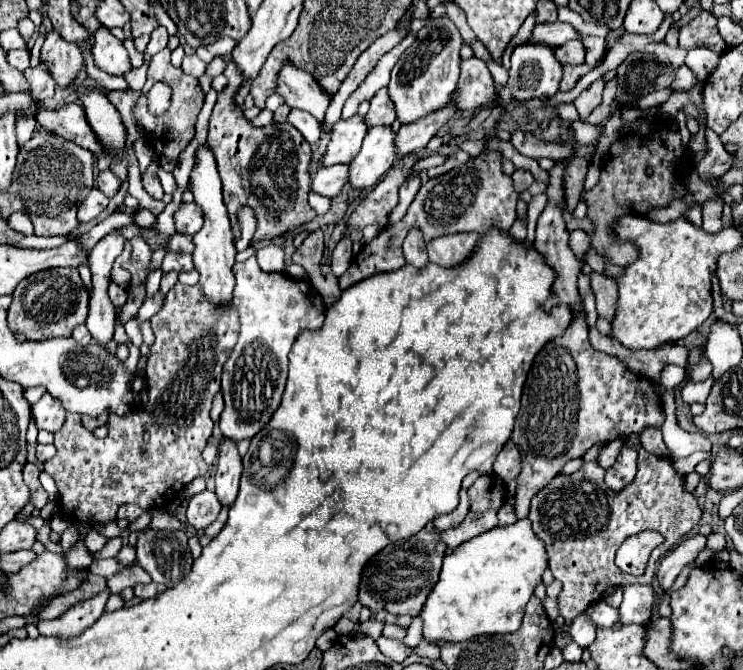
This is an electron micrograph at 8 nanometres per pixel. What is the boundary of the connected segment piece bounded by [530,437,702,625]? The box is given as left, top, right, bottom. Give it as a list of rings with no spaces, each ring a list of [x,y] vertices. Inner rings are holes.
[[[630,437],[628,443],[638,449],[638,475],[624,491],[614,493],[606,489],[604,469],[592,461],[568,477],[554,477],[554,481],[550,481],[550,485],[546,485],[546,489],[542,489],[538,497],[532,499],[532,529],[536,537],[544,541],[548,567],[554,579],[562,583],[558,601],[560,615],[564,617],[566,625],[584,613],[584,609],[588,609],[592,603],[600,601],[610,587],[648,583],[656,573],[656,561],[672,547],[676,547],[702,517],[694,495],[684,491],[684,477],[672,469],[672,461],[648,453],[640,445],[638,437]],[[646,529],[660,531],[666,541],[654,549],[644,577],[624,575],[614,565],[614,555],[630,535]]]

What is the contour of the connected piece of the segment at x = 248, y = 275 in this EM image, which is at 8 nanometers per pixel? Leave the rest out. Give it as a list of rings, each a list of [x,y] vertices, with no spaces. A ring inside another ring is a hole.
[[[254,257],[246,259],[244,263],[236,263],[234,277],[236,277],[236,287],[234,287],[232,305],[240,313],[240,339],[232,355],[224,363],[224,371],[222,371],[222,395],[224,395],[226,405],[220,415],[220,429],[224,437],[232,441],[240,441],[240,439],[254,437],[254,433],[258,433],[270,421],[274,409],[278,409],[282,393],[284,393],[284,385],[286,385],[286,375],[288,375],[288,353],[296,337],[304,329],[322,327],[324,305],[322,305],[318,291],[308,281],[302,281],[302,279],[298,281],[282,273],[264,273],[260,271]]]

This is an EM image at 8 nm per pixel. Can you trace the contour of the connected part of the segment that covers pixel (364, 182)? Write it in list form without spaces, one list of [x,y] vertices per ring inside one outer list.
[[[390,127],[366,133],[360,153],[350,163],[348,183],[352,189],[374,187],[390,171],[396,161],[394,137],[396,133]]]

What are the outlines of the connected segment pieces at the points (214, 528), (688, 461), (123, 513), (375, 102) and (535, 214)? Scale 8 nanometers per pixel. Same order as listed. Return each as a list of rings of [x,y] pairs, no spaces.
[[[224,507],[222,511],[220,511],[220,515],[218,515],[218,519],[210,525],[210,527],[206,527],[206,531],[204,531],[204,535],[206,537],[210,537],[210,539],[214,539],[220,531],[222,531],[222,527],[224,527],[224,523],[226,523],[226,515],[228,515],[228,509]]]
[[[698,451],[685,459],[681,459],[676,462],[673,462],[673,467],[678,473],[686,476],[687,474],[694,471],[695,466],[699,462],[705,459],[712,460],[711,457],[712,457],[711,451],[710,452]]]
[[[126,503],[126,505],[120,505],[120,509],[118,509],[118,519],[122,519],[122,517],[126,517],[126,519],[130,519],[130,521],[134,521],[136,517],[140,517],[144,511],[138,507],[138,505],[134,505],[134,503]]]
[[[380,89],[370,103],[370,111],[364,115],[364,123],[368,129],[378,125],[392,125],[394,123],[394,105],[390,105],[390,97],[386,97],[386,89]]]
[[[546,192],[536,195],[528,203],[527,210],[527,236],[525,243],[527,247],[530,247],[535,240],[535,228],[540,213],[544,210],[548,202]]]

